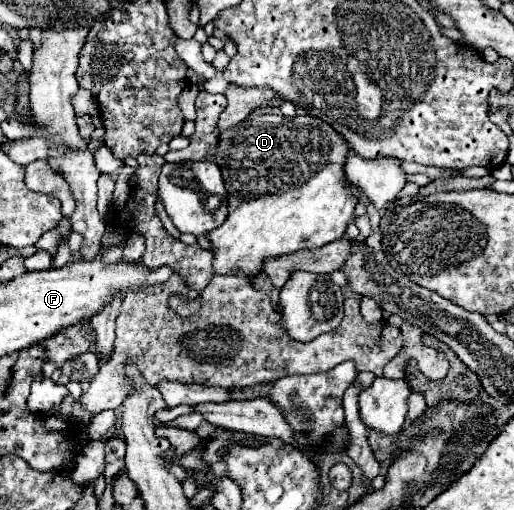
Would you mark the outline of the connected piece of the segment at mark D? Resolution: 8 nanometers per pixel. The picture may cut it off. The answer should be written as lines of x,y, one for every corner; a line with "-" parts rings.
262,113
262,115
254,115
242,123
238,123
236,127
232,129
226,129
220,137
220,143
218,143
218,151
216,151
216,157
214,161
220,165
222,169
222,177
224,177
224,183
226,183
226,189
228,189
228,217
226,221
216,227
208,239
212,241
214,245
214,273
220,273
220,275
230,275
234,273
236,269
242,269
244,273
248,275
258,275
260,273
260,265
266,257
278,257
278,255
286,255
286,253
294,253
298,249
314,249
314,247
322,247
326,243
332,243
336,239
342,239
344,233
346,233
346,225
354,219
354,207
358,203
358,195
360,191
356,187
352,187
352,183
348,183
346,179
346,173
344,173
344,165
346,165
346,159
352,155
354,151
348,147
346,139
336,133
336,129
332,129
332,125
326,125
324,121
312,117
312,115
294,115
294,117
284,117
284,115
272,115
272,113

